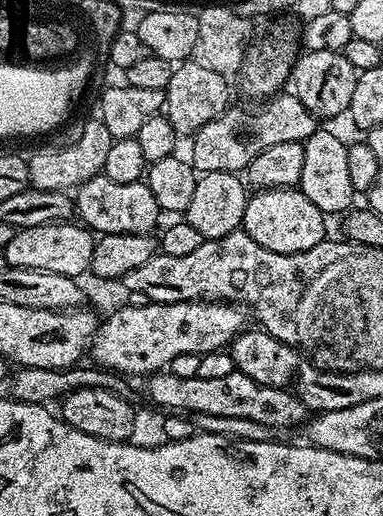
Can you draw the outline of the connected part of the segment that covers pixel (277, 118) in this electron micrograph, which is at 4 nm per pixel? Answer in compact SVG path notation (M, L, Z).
M282 91L274 96L266 97L260 103L245 103L249 105L230 104L224 113L220 113L211 123L207 123L198 133L192 134L193 157L191 164L198 174L211 171L223 171L224 173L240 174L248 170L249 164L267 147L277 143L305 142L319 127L318 118L314 117L307 107L292 92Z

